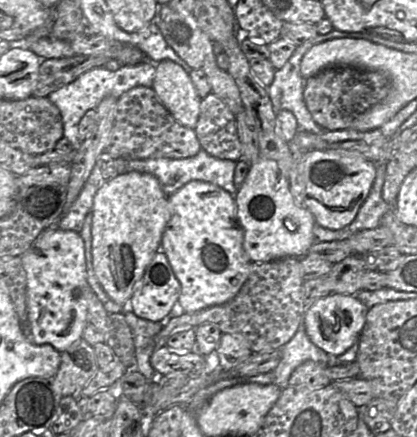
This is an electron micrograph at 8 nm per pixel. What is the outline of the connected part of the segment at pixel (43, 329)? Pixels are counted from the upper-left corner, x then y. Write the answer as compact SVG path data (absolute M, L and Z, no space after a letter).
M57 224L43 231L20 258L26 272L30 339L36 345L50 344L62 353L83 338L90 294L93 292L87 281L84 241L79 233L61 230Z

